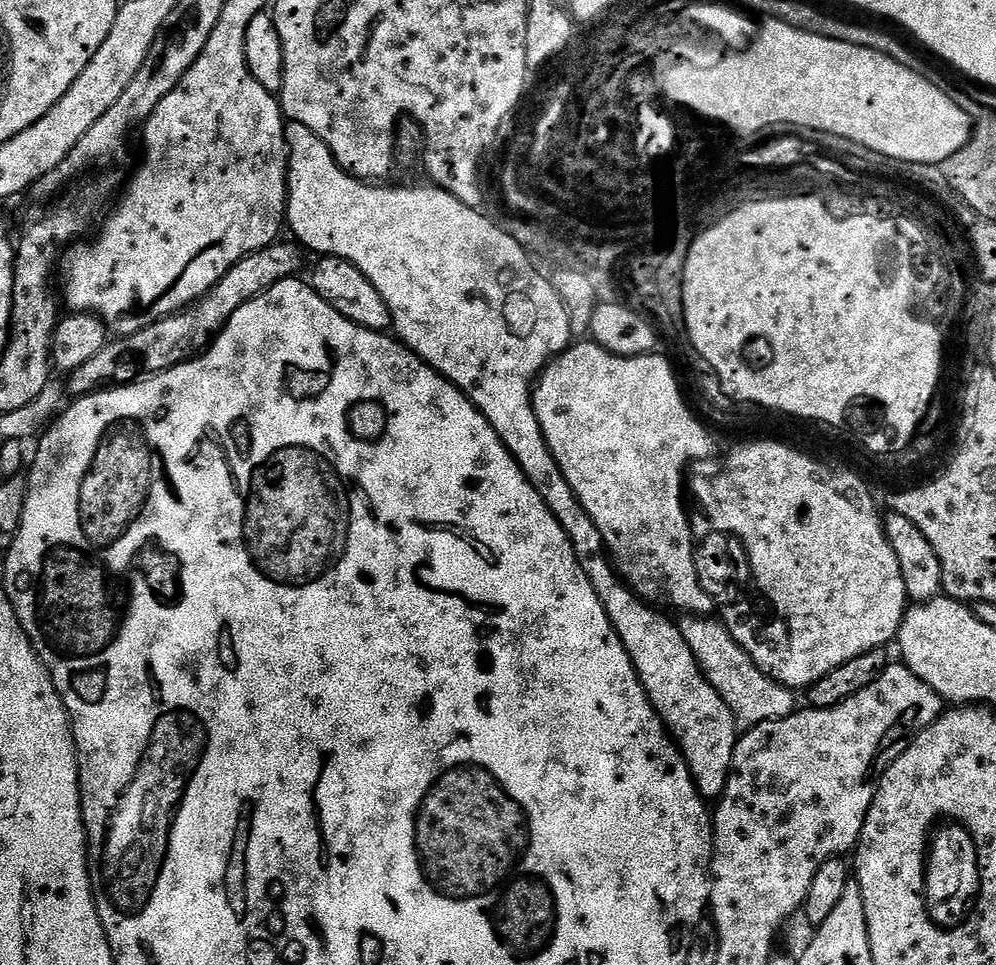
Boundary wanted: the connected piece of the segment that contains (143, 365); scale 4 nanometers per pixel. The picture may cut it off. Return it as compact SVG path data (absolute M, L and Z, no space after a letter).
M277 242L257 252L243 256L205 296L199 296L193 304L179 312L164 316L158 322L146 326L129 336L116 336L89 358L78 370L67 373L66 392L69 397L89 396L105 386L130 384L141 378L155 376L192 359L212 343L217 332L246 301L260 296L270 286L283 280L291 280L304 264L305 253L296 242Z

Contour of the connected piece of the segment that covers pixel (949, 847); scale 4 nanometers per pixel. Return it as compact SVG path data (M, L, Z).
M948 822L945 825L945 828L937 827L930 840L924 870L924 894L928 917L940 927L949 929L959 928L964 923L980 894L980 859L971 834L961 824Z

